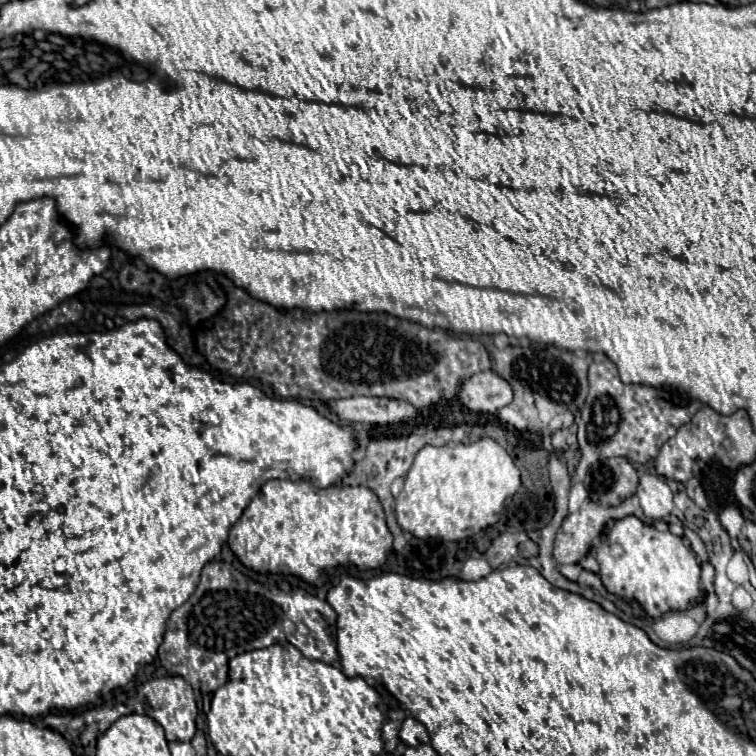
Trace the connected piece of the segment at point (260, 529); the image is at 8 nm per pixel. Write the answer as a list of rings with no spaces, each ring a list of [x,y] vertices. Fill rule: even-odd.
[[[268,480],[244,510],[240,520],[230,528],[228,546],[248,570],[254,570],[258,574],[290,574],[316,586],[328,570],[338,566],[352,564],[360,570],[380,568],[392,548],[392,532],[386,526],[378,496],[366,486],[339,483],[320,489],[304,480]]]

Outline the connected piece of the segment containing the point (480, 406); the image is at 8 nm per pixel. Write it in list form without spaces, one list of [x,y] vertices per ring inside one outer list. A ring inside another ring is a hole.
[[[486,370],[462,384],[460,400],[472,412],[496,412],[514,400],[514,390],[498,372]]]

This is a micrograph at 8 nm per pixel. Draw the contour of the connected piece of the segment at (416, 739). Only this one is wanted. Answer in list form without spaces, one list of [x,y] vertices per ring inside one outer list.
[[[406,718],[399,731],[399,738],[408,746],[418,746],[418,744],[428,744],[430,736],[426,726],[418,722],[416,718]]]

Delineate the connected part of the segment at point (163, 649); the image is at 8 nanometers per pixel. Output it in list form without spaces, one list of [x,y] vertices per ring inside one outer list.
[[[208,562],[202,570],[194,594],[170,614],[166,622],[164,642],[158,650],[158,658],[170,674],[178,674],[186,678],[192,686],[200,690],[200,694],[212,694],[228,682],[228,662],[232,656],[256,648],[266,648],[270,646],[270,638],[274,642],[282,638],[292,642],[310,660],[338,664],[340,658],[338,658],[338,644],[336,644],[336,618],[338,616],[334,608],[326,600],[320,600],[304,590],[292,590],[286,582],[278,582],[278,586],[266,588],[242,576],[228,562]]]

